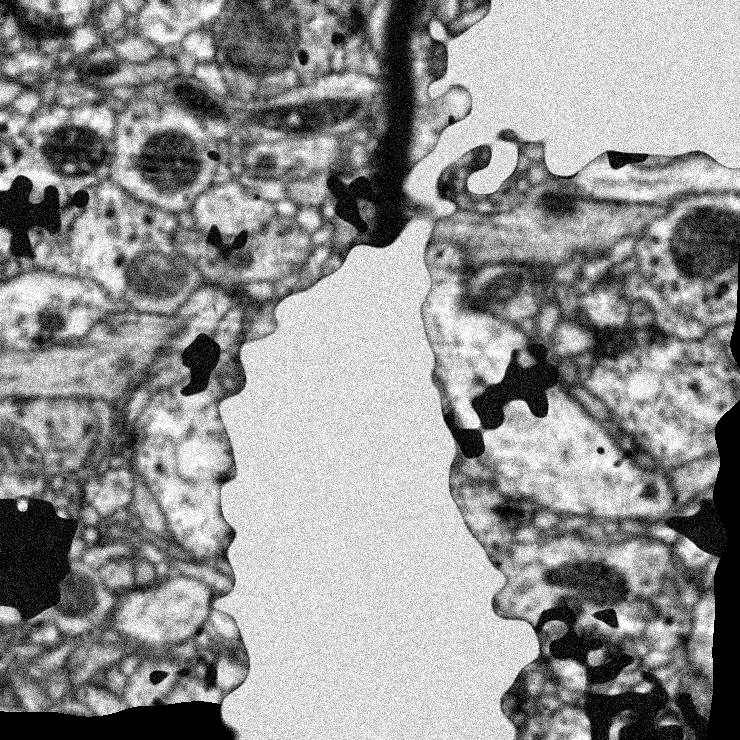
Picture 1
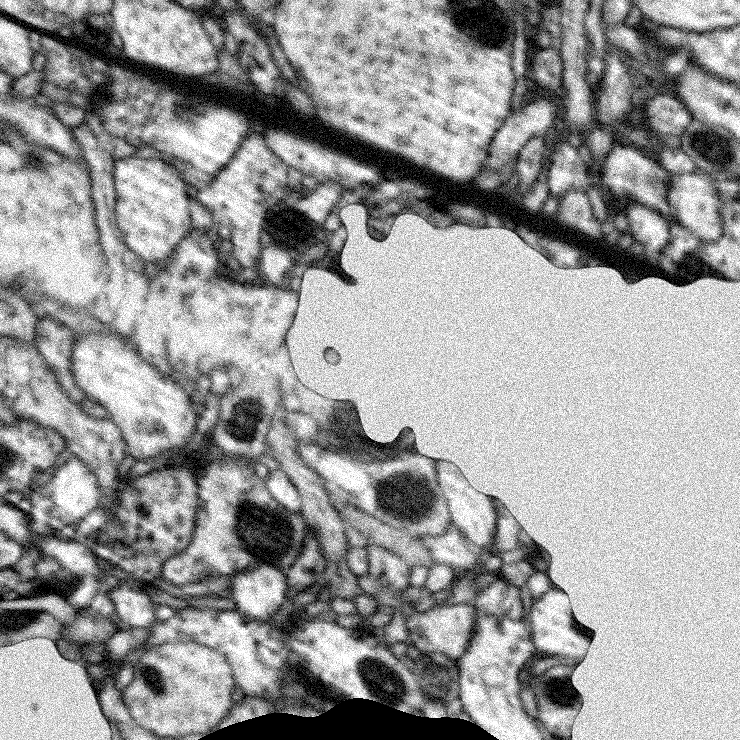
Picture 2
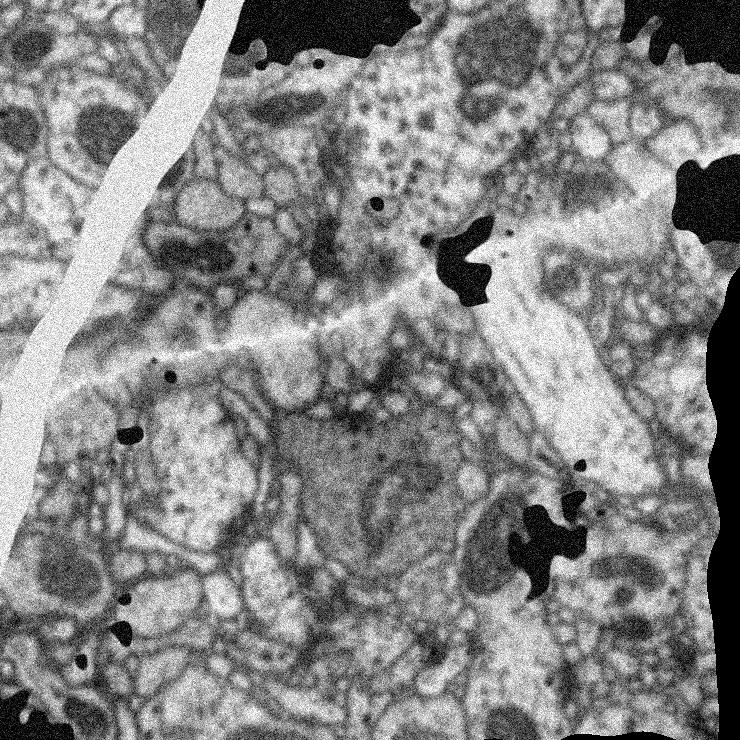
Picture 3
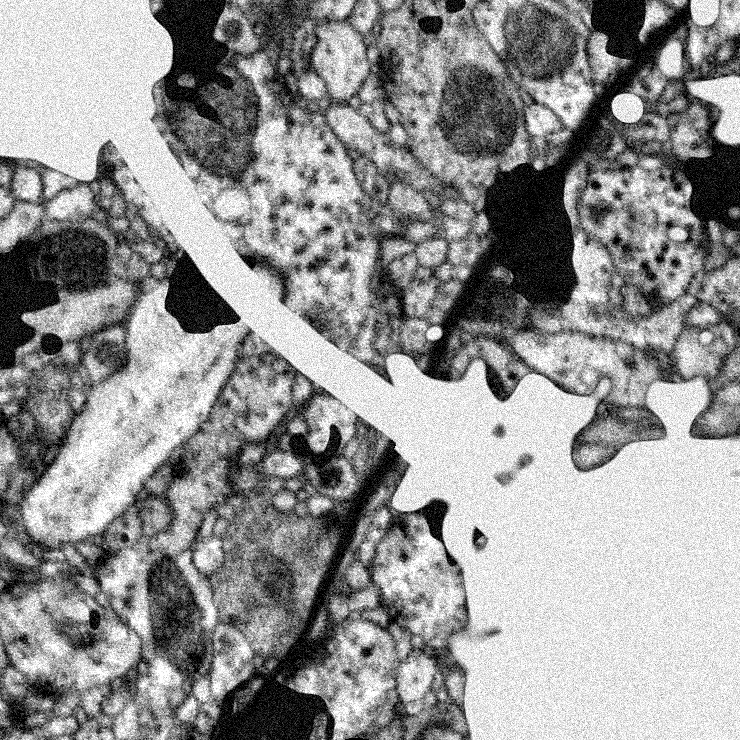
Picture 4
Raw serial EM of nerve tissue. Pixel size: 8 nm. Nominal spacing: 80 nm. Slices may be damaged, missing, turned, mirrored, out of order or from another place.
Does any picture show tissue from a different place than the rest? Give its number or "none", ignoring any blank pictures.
2

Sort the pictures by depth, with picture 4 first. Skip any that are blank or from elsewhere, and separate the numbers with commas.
4, 3, 1

